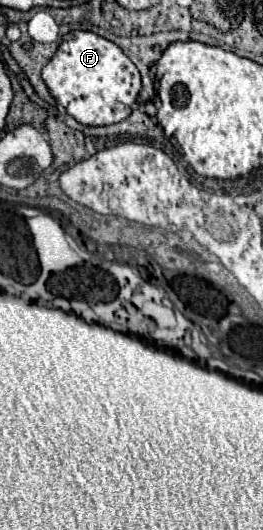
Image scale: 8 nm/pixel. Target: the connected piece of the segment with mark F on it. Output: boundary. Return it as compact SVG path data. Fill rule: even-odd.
M79 29L63 35L55 55L43 67L43 81L49 87L49 93L55 97L55 101L63 105L69 115L73 115L81 125L93 125L93 127L113 125L123 121L131 113L131 105L137 101L137 95L141 91L141 77L133 61L109 39L99 37L91 31L79 31Z

